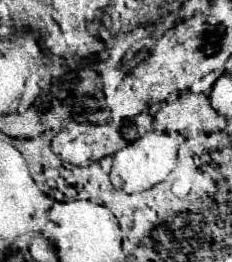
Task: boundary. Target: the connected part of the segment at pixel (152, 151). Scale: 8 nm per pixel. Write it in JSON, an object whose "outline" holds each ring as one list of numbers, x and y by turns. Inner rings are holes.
{"outline":[[148,131,136,141,128,143,114,155,112,183,124,191,146,191,152,185,164,181,176,167,180,135,170,131]]}

